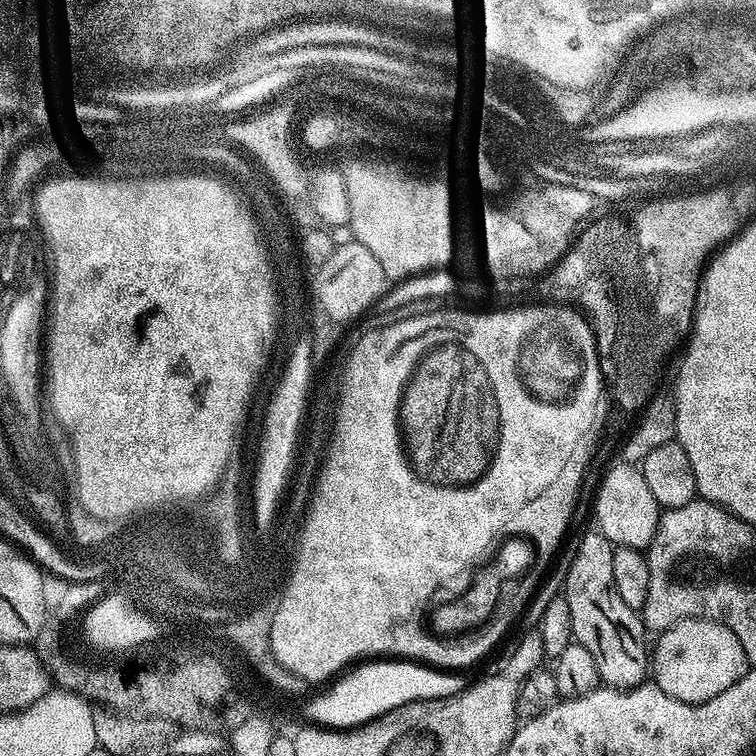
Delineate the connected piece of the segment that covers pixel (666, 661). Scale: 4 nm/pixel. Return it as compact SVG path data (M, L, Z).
M680 620L659 633L655 640L650 652L651 679L670 698L687 704L704 704L722 694L750 668L746 650L734 638L734 630L713 620Z

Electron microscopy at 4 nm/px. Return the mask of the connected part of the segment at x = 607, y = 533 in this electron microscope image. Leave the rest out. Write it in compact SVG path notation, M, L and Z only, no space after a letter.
M627 462L619 463L613 463L607 469L609 472L596 492L595 527L614 546L644 550L651 544L658 530L662 509L650 491L650 486L646 486L646 478L639 467Z

